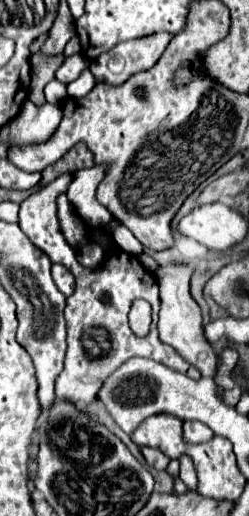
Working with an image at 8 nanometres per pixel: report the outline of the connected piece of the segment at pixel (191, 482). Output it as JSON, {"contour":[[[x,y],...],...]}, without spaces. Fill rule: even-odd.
{"contour":[[[182,455],[179,458],[180,471],[179,477],[191,491],[196,491],[198,479],[191,458],[187,455]]]}

